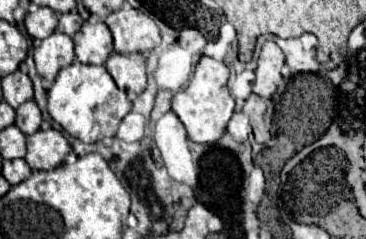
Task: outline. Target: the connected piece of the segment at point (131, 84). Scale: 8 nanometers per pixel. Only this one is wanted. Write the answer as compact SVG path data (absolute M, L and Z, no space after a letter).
M112 54L104 66L120 90L140 94L146 88L144 62L146 58L142 54Z

